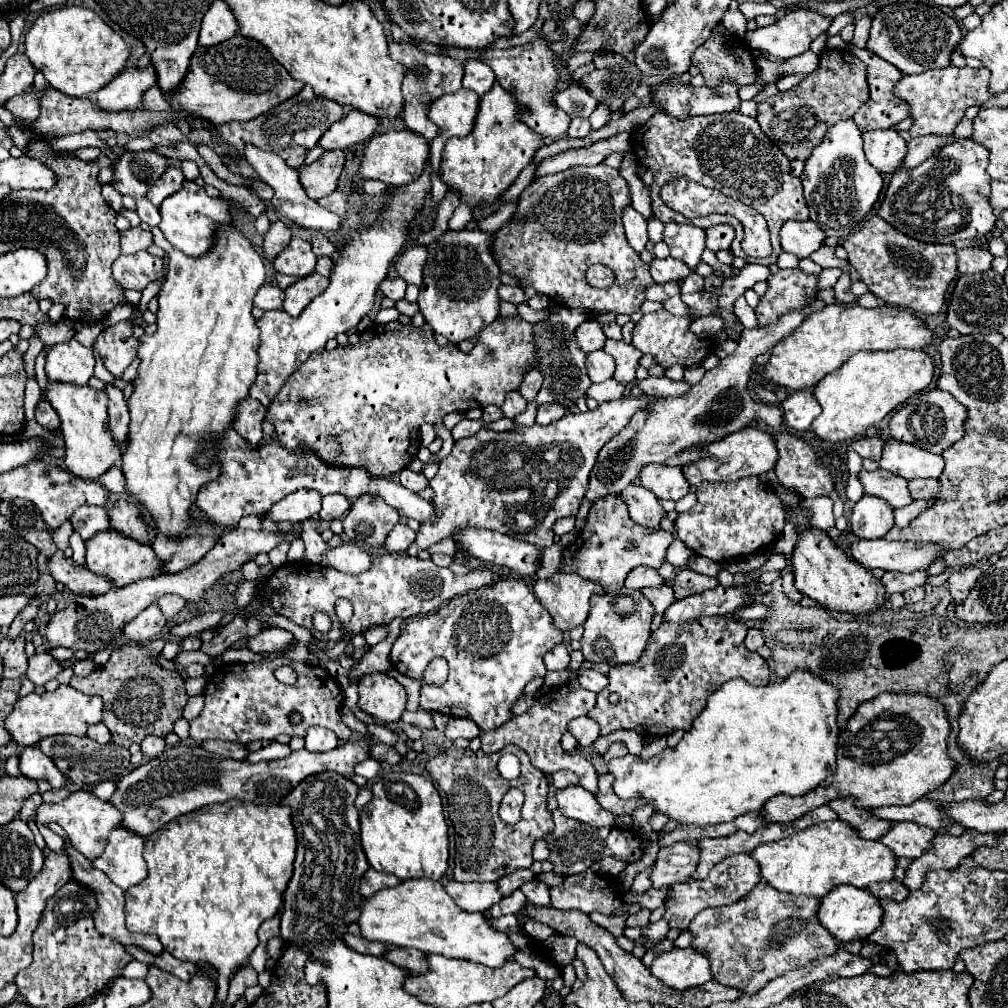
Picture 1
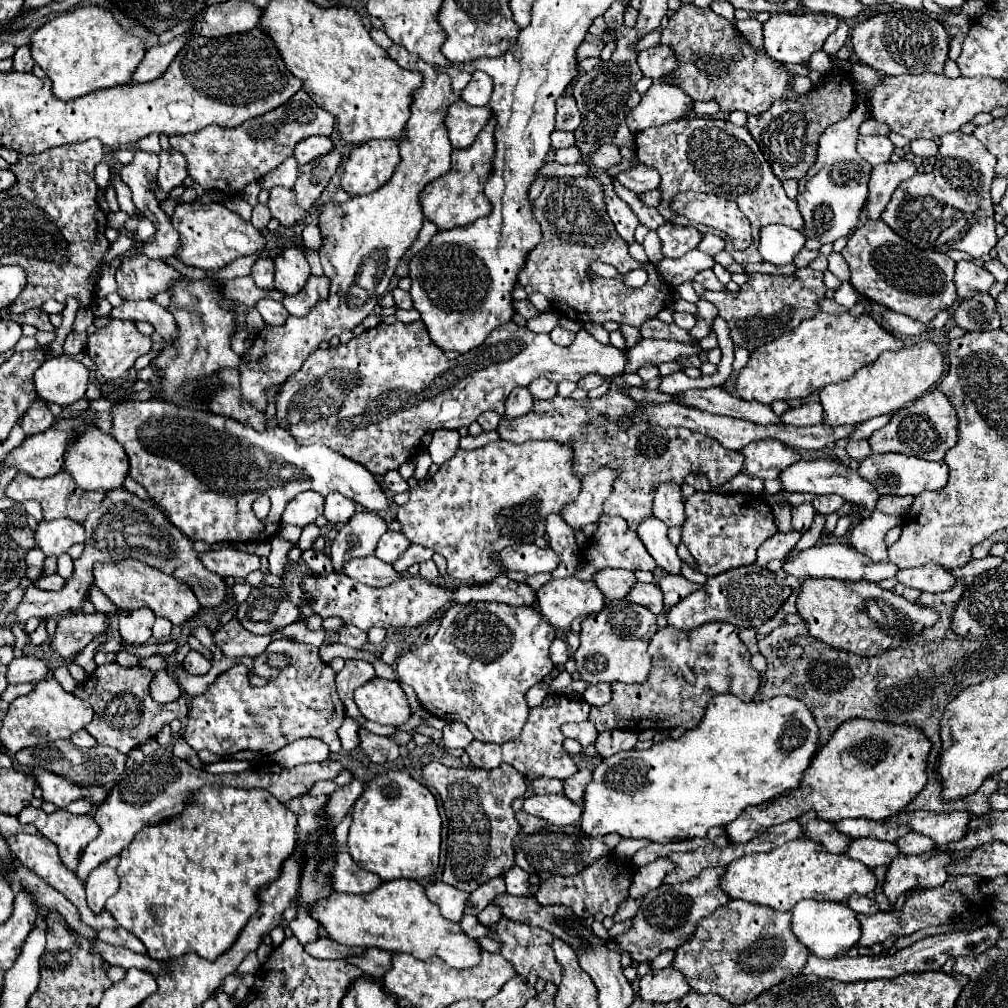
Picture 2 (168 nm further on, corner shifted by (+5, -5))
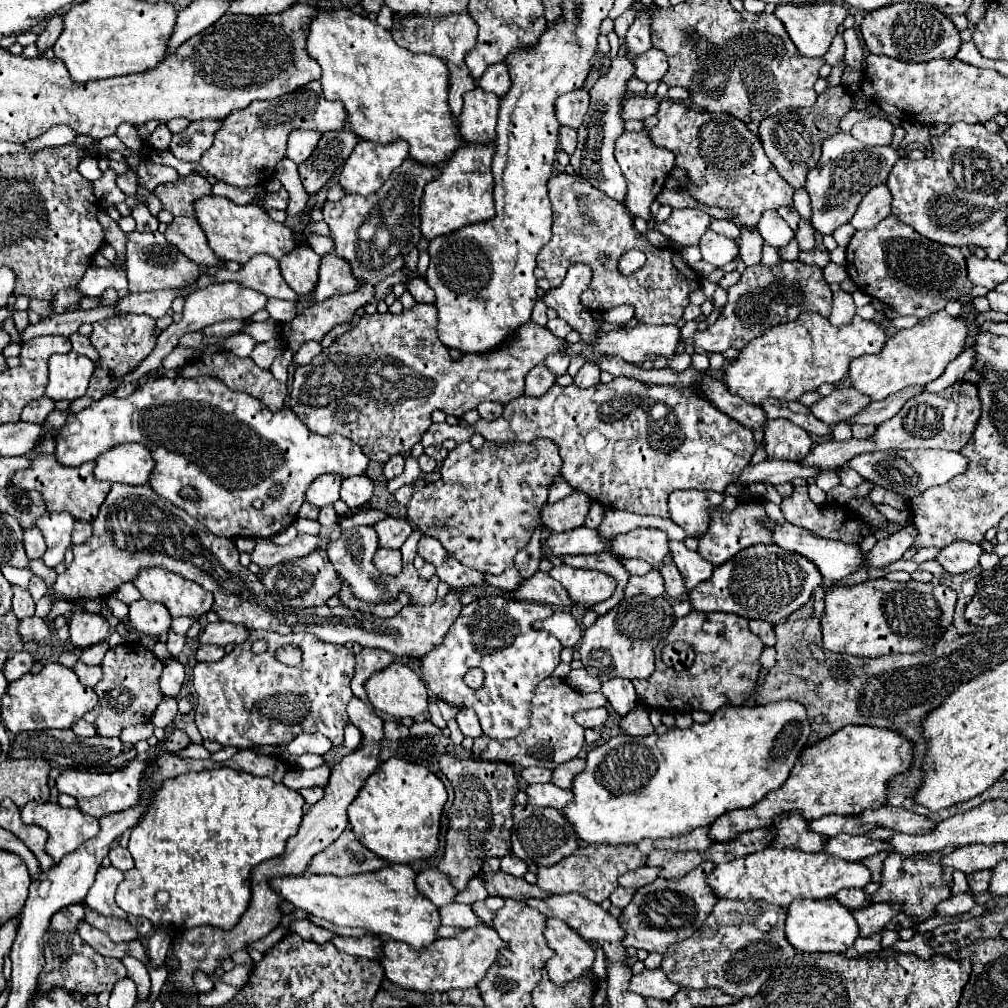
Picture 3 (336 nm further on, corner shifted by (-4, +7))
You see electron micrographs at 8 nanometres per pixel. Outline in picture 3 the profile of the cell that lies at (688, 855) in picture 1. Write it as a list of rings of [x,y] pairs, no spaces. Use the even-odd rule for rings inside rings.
[[[644,865],[636,871],[630,871],[630,873],[624,873],[622,877],[618,877],[618,883],[622,887],[632,887],[632,889],[640,889],[648,883],[652,883],[656,877],[660,875],[660,869],[658,867],[650,867],[650,865]]]

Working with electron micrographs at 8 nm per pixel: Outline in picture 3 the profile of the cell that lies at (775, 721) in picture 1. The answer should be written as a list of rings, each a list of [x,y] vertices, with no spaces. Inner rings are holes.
[[[790,699],[754,707],[722,705],[708,723],[694,723],[688,729],[676,727],[664,735],[632,737],[622,733],[588,753],[588,765],[572,785],[574,801],[562,813],[584,843],[638,843],[640,839],[676,837],[696,827],[710,827],[726,811],[752,807],[764,795],[776,791],[788,779],[810,733],[806,707]]]

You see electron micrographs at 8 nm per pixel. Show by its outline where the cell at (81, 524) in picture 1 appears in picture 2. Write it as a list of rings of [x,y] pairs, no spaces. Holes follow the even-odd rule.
[[[55,519],[55,521],[41,521],[35,533],[37,547],[45,553],[45,557],[59,557],[71,545],[85,541],[83,525],[77,525],[69,519]]]

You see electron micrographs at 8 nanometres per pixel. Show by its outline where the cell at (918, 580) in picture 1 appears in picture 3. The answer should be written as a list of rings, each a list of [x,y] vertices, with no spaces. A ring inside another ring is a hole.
[[[956,541],[956,543],[940,549],[940,553],[936,555],[934,561],[938,561],[944,567],[946,573],[960,575],[960,573],[972,571],[978,565],[980,553],[982,553],[980,545],[966,543],[966,541]]]

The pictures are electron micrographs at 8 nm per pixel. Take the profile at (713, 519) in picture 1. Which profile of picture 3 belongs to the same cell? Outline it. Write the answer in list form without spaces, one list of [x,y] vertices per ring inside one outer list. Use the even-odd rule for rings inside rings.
[[[750,497],[744,501],[738,501],[734,511],[722,511],[722,509],[712,509],[710,513],[710,525],[706,533],[698,535],[698,553],[710,561],[714,567],[726,563],[730,557],[734,557],[738,551],[756,545],[756,543],[774,543],[770,537],[770,529],[762,525],[762,519],[768,519],[764,501],[760,497]]]

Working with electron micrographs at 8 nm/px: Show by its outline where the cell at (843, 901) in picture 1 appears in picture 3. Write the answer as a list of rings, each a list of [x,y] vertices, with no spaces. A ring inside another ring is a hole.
[[[796,899],[788,907],[788,919],[786,919],[786,939],[798,949],[798,951],[818,951],[818,953],[838,953],[844,955],[848,949],[852,949],[854,941],[858,937],[858,925],[852,917],[852,911],[842,907],[840,901],[822,899],[822,901],[810,901],[810,899]]]

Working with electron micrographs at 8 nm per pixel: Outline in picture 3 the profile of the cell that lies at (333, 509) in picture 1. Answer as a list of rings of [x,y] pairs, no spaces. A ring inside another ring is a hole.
[[[356,475],[356,477],[346,477],[342,481],[342,489],[340,489],[340,499],[350,507],[350,509],[358,509],[362,507],[370,497],[372,497],[374,485],[366,475]]]

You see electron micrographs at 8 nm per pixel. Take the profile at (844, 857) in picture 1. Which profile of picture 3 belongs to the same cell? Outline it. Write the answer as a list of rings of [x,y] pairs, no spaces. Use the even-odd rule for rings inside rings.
[[[770,849],[734,859],[730,863],[720,863],[708,875],[708,885],[720,899],[762,899],[774,907],[788,909],[792,899],[824,899],[834,897],[840,889],[862,889],[870,883],[872,873],[866,865],[846,861],[840,857],[830,857],[828,853],[802,853],[800,849]]]

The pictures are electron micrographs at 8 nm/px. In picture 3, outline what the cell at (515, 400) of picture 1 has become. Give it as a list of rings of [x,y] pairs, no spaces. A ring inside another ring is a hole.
[[[544,363],[536,365],[528,375],[526,375],[526,389],[524,393],[528,397],[542,397],[542,393],[548,391],[548,387],[556,381],[556,377],[546,369]]]

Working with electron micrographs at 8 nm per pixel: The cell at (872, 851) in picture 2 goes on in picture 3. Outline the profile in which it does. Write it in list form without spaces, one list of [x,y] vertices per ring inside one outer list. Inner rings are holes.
[[[838,835],[828,839],[824,851],[846,861],[862,861],[864,857],[886,851],[886,845],[882,845],[880,839],[872,839],[868,835]]]

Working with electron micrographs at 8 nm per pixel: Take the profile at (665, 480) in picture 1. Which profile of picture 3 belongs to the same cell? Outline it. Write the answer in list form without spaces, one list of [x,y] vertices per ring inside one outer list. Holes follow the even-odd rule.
[[[674,491],[668,497],[670,519],[686,529],[688,537],[696,537],[708,529],[708,507],[720,505],[724,501],[722,493],[710,491]]]

